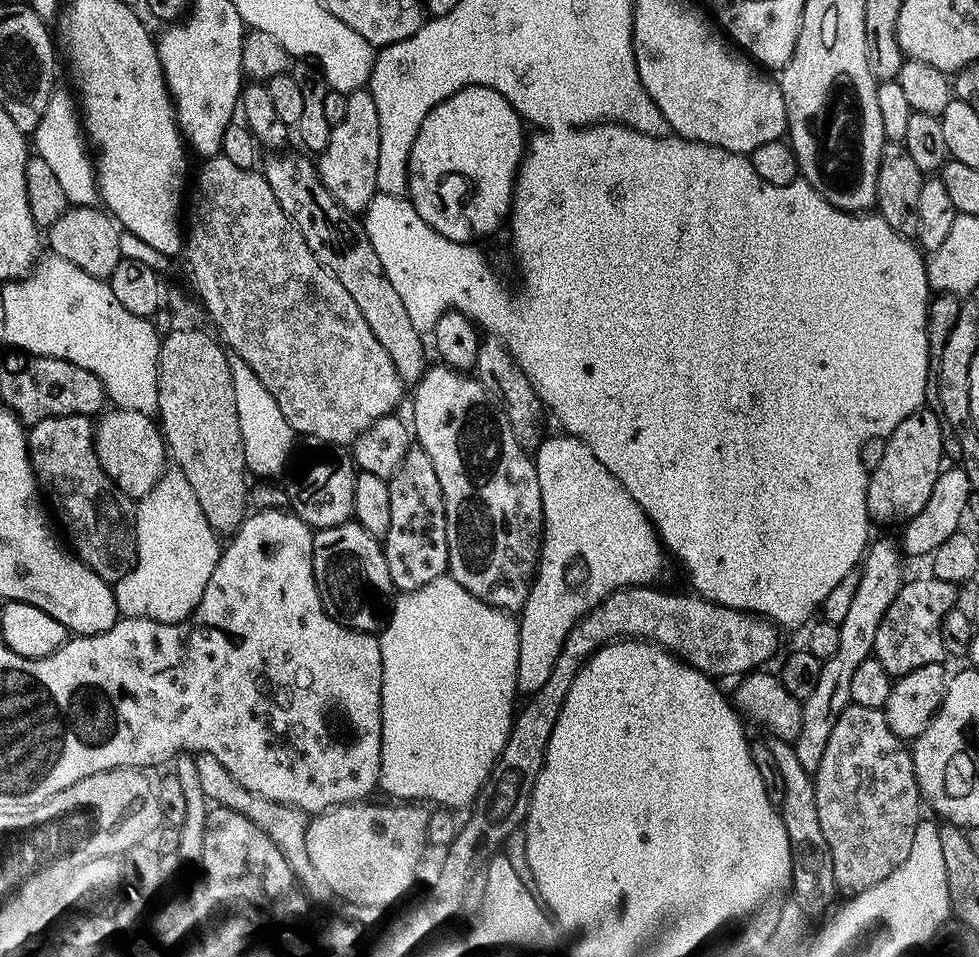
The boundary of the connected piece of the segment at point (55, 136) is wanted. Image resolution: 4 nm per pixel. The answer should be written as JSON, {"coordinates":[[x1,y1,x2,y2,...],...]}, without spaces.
{"coordinates":[[63,86,52,89,46,102,46,110,42,114,42,122,38,122,38,126,30,133,30,144,35,155,40,156,42,162,47,162,50,166,56,180,62,185,69,205,95,205,98,189,94,160,86,143,77,97,69,89,68,92]]}

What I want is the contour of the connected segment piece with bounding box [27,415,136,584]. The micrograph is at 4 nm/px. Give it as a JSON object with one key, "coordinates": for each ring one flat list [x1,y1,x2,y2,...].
{"coordinates":[[60,415,54,418,43,419,42,422,38,422,29,427,27,433,28,440,28,456,30,458,30,465,34,473,35,479,39,484,39,487,43,490,45,497,49,498,51,504,54,506,60,520,65,524,70,538,72,540,71,547,75,552,77,558,79,558,87,567,89,567,102,581,109,584,116,584,123,581,130,573,135,565,136,556,136,541,135,541,135,505,133,499,125,495,119,487,111,480,105,471,103,470,99,458,96,452,96,445,94,444,95,427,91,417,84,415]]}

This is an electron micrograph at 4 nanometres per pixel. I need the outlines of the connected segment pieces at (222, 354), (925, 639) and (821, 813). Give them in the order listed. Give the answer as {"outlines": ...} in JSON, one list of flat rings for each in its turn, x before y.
{"outlines":[[[182,326,163,335,156,412,169,455,194,490,202,514,217,535,230,536,248,514,248,471,228,354,219,339,212,336]],[[925,575,925,580,917,584,904,582,897,596,890,602,881,624,877,628,871,655,875,657,882,669,892,678,910,674,919,667,930,663,939,664,946,653,942,646,942,618,951,608,957,607,957,585,948,581,940,581,935,576]],[[853,702,849,704,834,722,814,779,818,823,822,825,826,846,830,846,834,860,837,893,844,898,857,896,862,894,862,890,870,890,870,886,878,886,882,878,890,878,890,874,894,874,894,870,906,862,906,854,910,854,910,846,914,846,914,830,918,830,922,819,922,797,916,781,915,766,912,764,912,753,905,741,890,730,884,712]]]}

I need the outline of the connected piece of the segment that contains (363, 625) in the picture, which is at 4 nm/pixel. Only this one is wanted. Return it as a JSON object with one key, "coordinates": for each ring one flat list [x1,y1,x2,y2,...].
{"coordinates":[[355,519,319,529,312,537,312,569,327,616,359,632,376,634,381,631,380,607,389,603,388,592,393,591,393,586,384,550,377,537,369,534]]}

